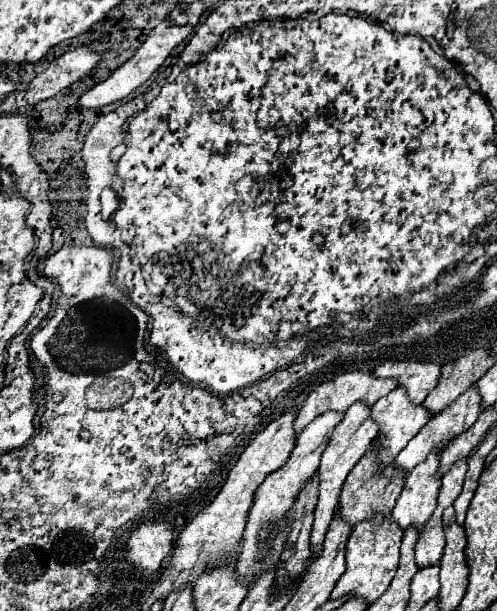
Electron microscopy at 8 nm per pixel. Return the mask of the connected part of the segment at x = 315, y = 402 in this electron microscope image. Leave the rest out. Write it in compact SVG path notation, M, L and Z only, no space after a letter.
M348 372L348 374L340 374L340 376L336 376L336 378L332 378L332 380L324 382L324 384L320 384L320 386L304 400L304 404L300 406L300 410L298 410L298 414L296 414L296 420L294 420L294 432L296 432L296 436L298 436L298 434L300 434L314 418L318 418L320 414L330 412L330 410L334 410L334 412L346 412L346 410L348 410L354 402L358 402L358 400L368 402L368 404L374 404L374 402L378 402L382 396L390 394L396 386L398 386L398 382L396 382L394 378L376 378L376 376L372 376L372 372Z

